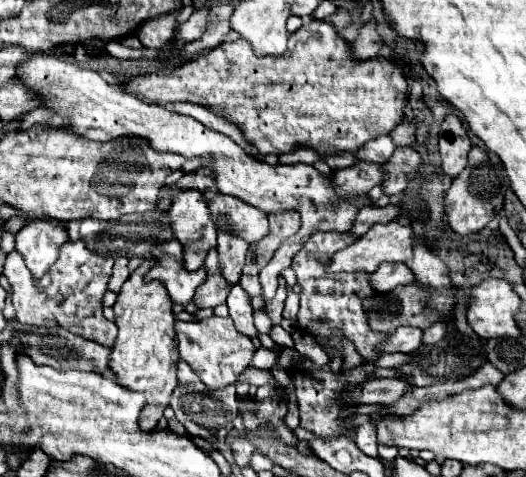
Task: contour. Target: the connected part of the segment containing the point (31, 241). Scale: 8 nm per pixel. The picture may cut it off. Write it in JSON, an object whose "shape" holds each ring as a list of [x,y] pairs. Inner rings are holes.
{"shape":[[[34,219],[16,233],[16,251],[24,257],[34,279],[40,279],[56,261],[60,245],[68,239],[66,231],[48,219]]]}

